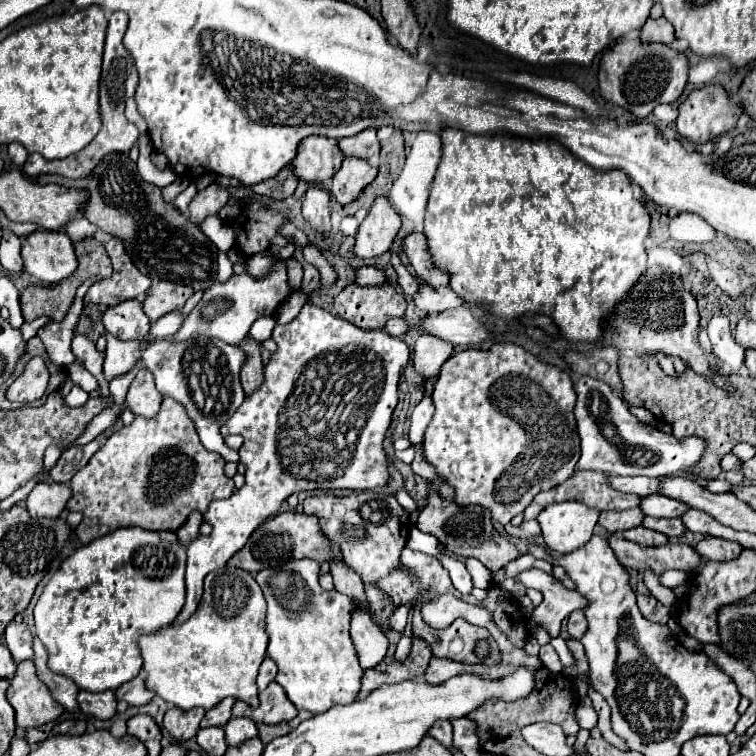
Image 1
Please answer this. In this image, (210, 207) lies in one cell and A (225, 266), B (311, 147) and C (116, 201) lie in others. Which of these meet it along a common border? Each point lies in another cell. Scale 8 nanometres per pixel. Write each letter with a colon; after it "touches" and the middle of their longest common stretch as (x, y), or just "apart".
A: apart
B: apart
C: touches (191, 219)

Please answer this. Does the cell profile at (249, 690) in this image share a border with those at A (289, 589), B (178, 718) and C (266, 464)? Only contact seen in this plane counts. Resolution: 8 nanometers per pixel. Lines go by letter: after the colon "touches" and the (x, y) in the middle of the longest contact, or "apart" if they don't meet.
A: touches (265, 611)
B: touches (187, 709)
C: touches (200, 598)

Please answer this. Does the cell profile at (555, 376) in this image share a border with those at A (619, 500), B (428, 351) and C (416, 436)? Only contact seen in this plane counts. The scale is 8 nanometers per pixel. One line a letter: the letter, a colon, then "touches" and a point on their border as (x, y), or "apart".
A: touches (548, 489)
B: touches (444, 363)
C: touches (430, 420)

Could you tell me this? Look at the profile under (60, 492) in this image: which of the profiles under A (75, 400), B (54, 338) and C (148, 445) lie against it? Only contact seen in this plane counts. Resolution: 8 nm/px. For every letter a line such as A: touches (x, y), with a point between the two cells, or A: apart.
A: apart
B: apart
C: touches (70, 496)

